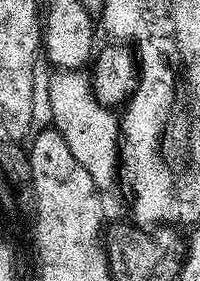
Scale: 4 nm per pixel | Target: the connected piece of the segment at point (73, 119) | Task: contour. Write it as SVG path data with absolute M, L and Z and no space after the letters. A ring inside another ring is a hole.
M60 69L48 83L48 107L52 110L51 126L70 145L70 153L94 177L96 186L107 189L112 178L118 175L118 148L120 146L120 121L117 112L105 107L94 97L92 80L83 70Z

